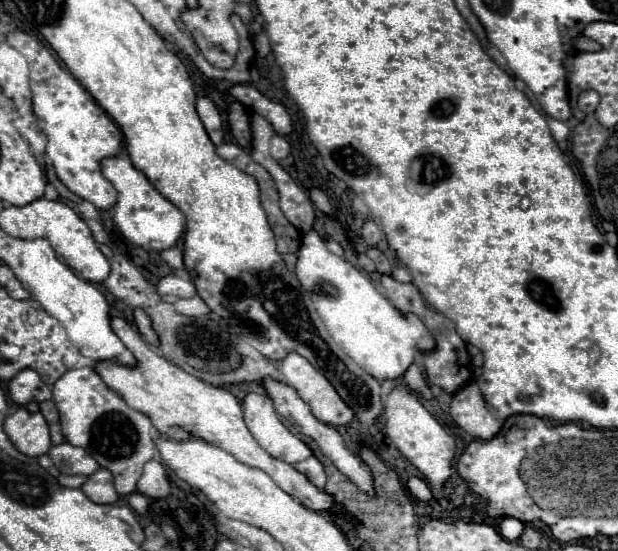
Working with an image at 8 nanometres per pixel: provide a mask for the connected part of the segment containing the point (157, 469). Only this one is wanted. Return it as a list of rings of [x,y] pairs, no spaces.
[[[149,460],[143,468],[143,476],[137,482],[137,492],[151,498],[165,498],[169,494],[169,480],[165,478],[165,466],[159,460]]]

